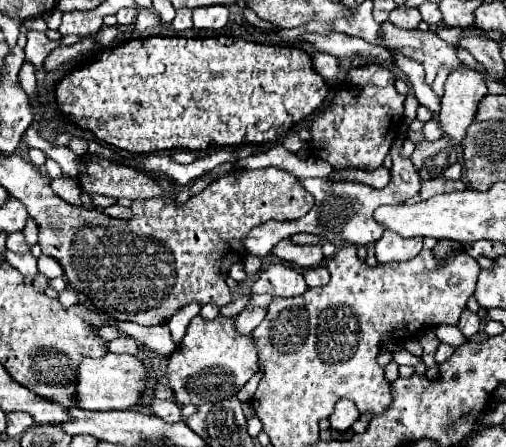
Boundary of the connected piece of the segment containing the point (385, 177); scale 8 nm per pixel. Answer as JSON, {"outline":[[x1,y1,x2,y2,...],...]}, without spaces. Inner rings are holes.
{"outline":[[379,166,375,170,337,170,337,174,341,174,345,178,345,182,363,182,371,188,385,188,391,180,391,170,385,166]]}

